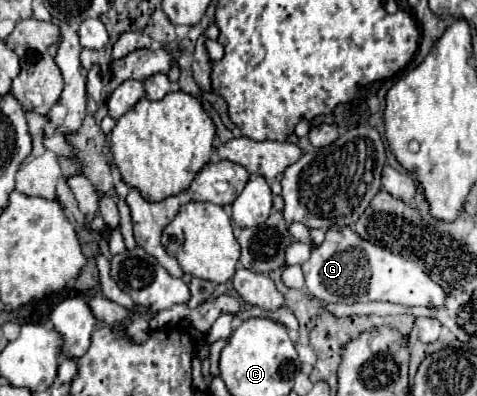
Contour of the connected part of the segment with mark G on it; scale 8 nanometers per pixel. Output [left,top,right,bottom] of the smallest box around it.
[303,228,447,308]

